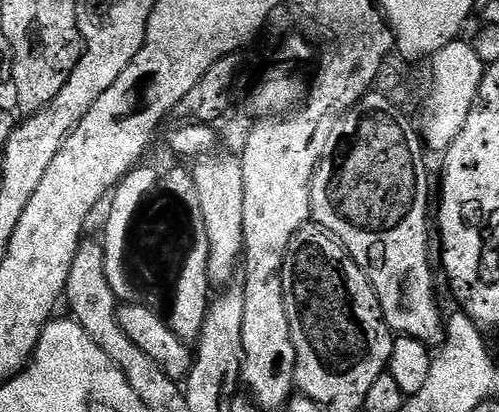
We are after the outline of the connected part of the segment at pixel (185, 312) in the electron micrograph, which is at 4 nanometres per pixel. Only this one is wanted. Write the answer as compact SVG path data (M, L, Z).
M173 166L165 174L165 190L169 194L174 194L183 205L189 209L188 217L191 222L191 241L189 251L185 257L185 263L178 269L177 284L171 291L173 297L173 307L167 313L169 327L179 336L181 342L188 344L196 343L197 337L201 335L203 320L209 311L211 301L211 283L209 281L209 245L207 244L207 232L199 212L199 200L195 196L195 180L192 169L181 166Z

